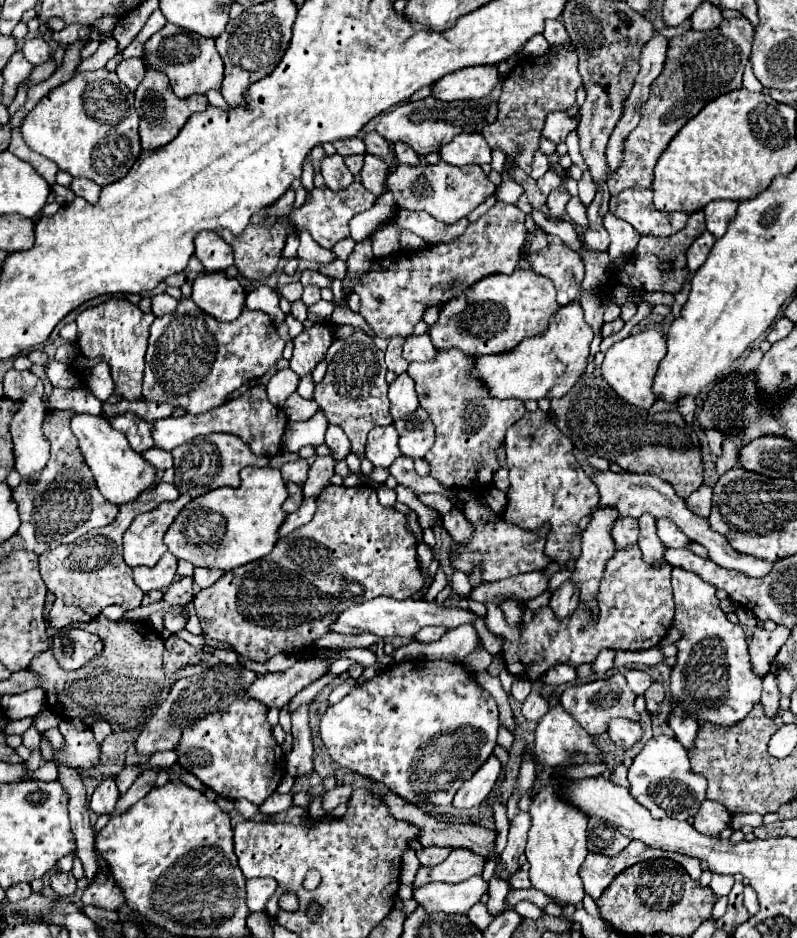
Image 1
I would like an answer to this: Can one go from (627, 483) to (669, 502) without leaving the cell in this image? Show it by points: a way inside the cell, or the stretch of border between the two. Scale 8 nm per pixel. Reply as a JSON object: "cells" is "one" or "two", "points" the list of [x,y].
{"cells":"one","points":[[625,491]]}

